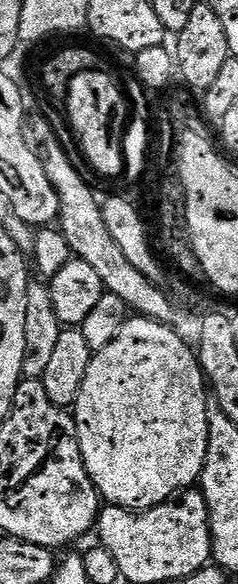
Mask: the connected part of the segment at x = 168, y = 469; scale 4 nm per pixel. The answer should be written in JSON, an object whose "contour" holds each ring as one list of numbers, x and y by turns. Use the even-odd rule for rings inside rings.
{"contour":[[132,316,124,321,117,339,109,343,109,347,98,350,89,363,89,371,85,371,85,383,81,383,81,391,77,395,73,406,75,426,79,432,79,446,87,474,95,488,99,490,100,498,107,505,119,505,122,509,142,511,151,509,155,505,162,505,164,501,172,500,176,495,190,490,191,485,200,480,203,475,203,464,207,458,207,440,209,439,209,423,207,422,207,407,209,404,209,386,203,375,203,368,199,365,196,350,191,349,171,330,170,324,154,321,151,317]]}

